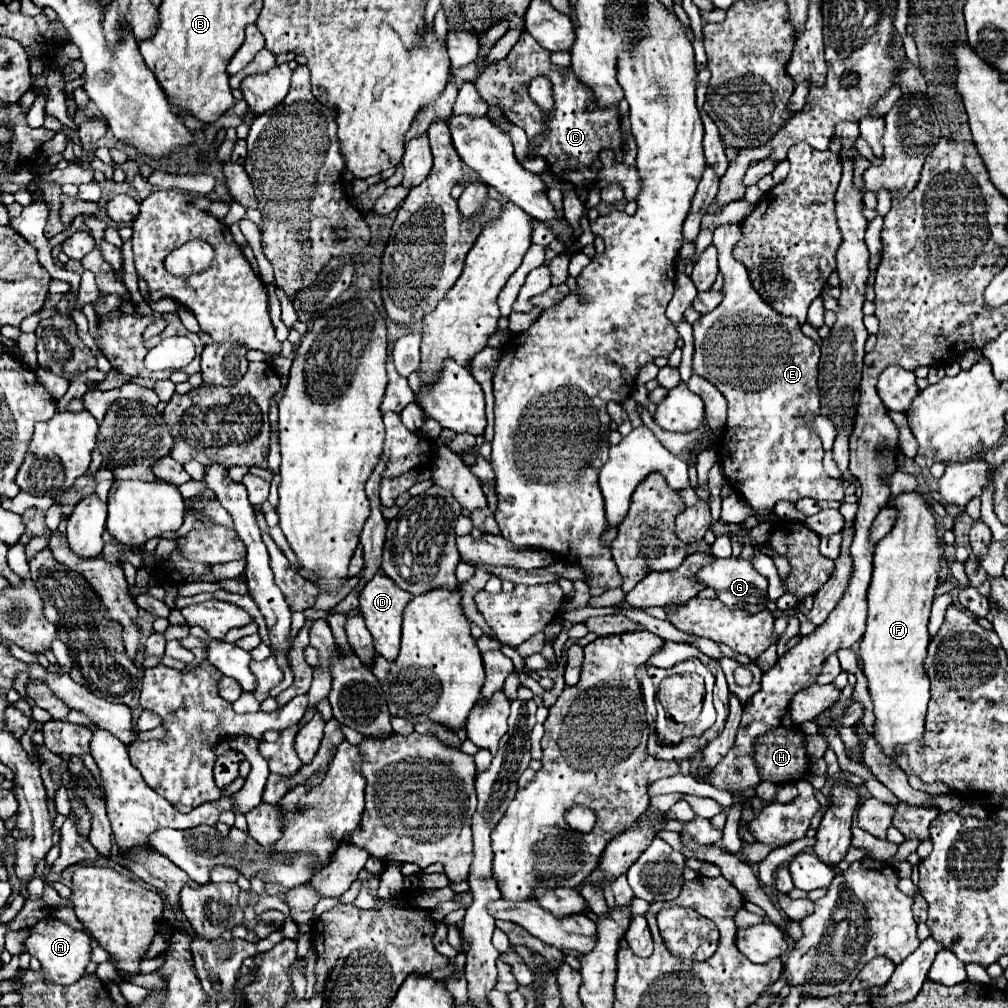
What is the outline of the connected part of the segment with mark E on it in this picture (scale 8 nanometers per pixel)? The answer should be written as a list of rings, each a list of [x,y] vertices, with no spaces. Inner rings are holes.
[[[723,224],[713,232],[713,244],[717,248],[719,272],[723,274],[723,302],[709,314],[701,316],[693,324],[695,358],[693,372],[705,376],[727,398],[727,430],[721,436],[717,454],[725,470],[727,482],[737,490],[745,502],[755,510],[759,522],[769,522],[773,506],[779,500],[797,502],[803,496],[815,500],[843,500],[843,484],[833,480],[823,470],[823,448],[817,434],[811,432],[811,422],[819,414],[819,388],[817,388],[817,364],[819,346],[807,338],[797,320],[773,312],[769,304],[753,292],[749,284],[747,268],[733,258],[733,246],[741,238],[739,224]]]

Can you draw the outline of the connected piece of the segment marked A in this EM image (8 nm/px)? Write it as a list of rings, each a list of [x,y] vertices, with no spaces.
[[[43,918],[35,926],[31,926],[31,934],[25,940],[25,948],[41,962],[43,976],[51,984],[77,982],[85,974],[87,962],[91,958],[91,938],[83,930],[73,930],[69,924],[57,918]]]

